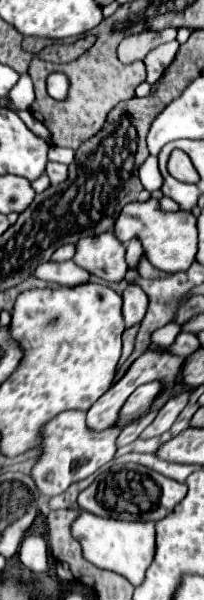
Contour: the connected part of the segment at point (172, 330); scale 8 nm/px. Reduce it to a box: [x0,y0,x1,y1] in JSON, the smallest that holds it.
[150,323,181,347]

